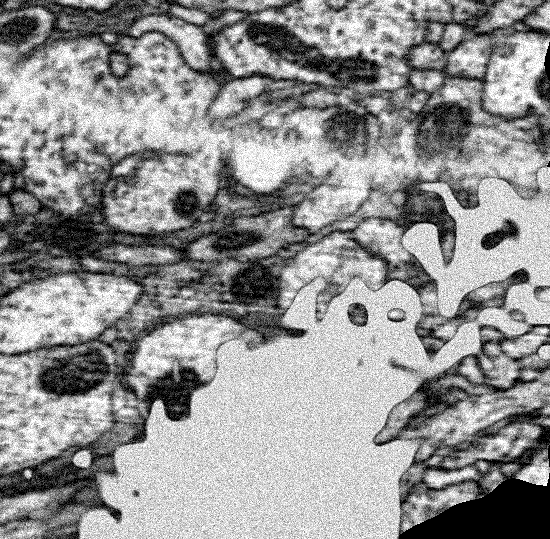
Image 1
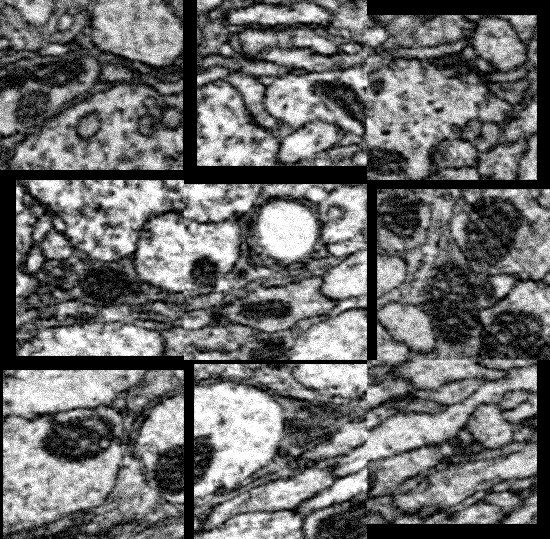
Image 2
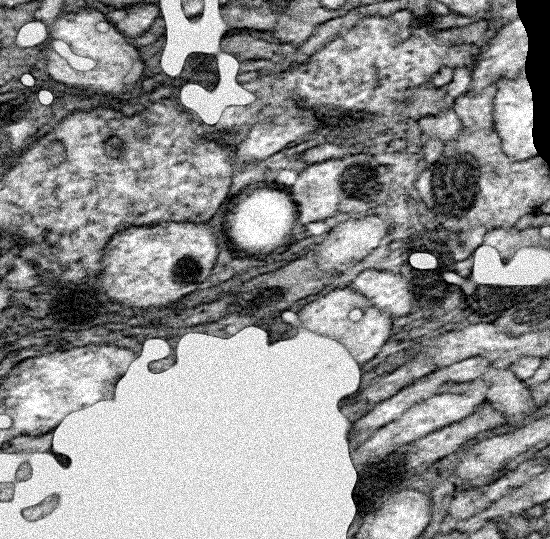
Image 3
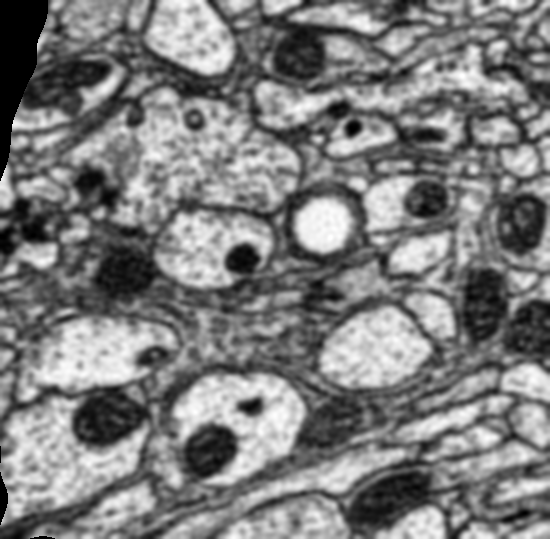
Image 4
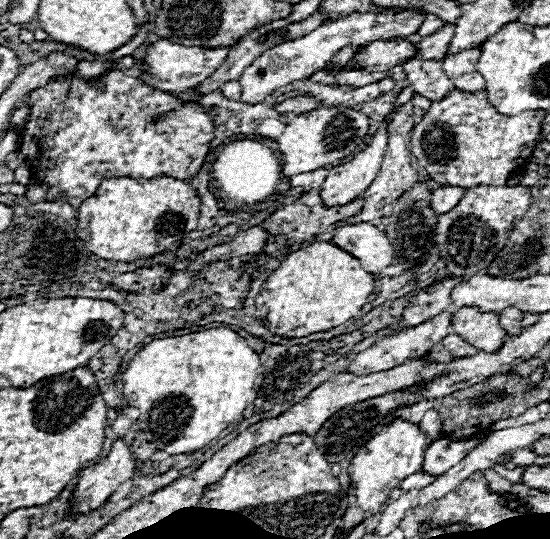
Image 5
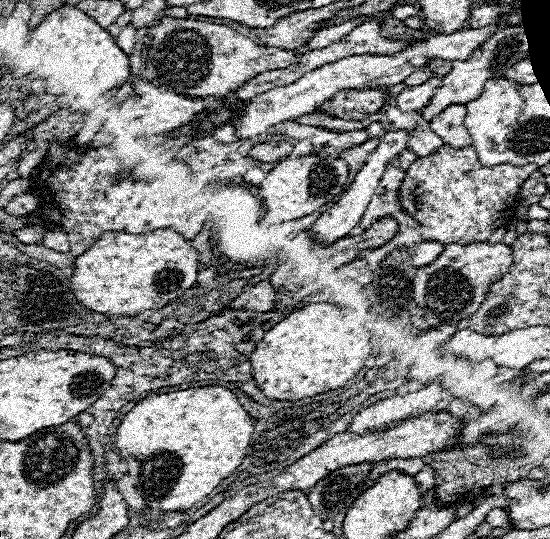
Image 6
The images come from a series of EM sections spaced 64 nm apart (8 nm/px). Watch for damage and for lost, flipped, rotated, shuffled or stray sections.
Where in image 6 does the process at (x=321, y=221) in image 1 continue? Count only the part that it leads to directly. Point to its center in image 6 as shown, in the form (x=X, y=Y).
(x=339, y=221)

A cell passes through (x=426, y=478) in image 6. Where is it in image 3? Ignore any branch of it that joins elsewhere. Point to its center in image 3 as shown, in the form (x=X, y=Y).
(x=441, y=497)

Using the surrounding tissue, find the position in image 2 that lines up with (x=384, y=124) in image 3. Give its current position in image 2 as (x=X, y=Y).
(x=406, y=168)

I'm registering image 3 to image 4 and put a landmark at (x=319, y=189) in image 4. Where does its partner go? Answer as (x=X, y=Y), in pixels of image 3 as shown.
(x=249, y=190)

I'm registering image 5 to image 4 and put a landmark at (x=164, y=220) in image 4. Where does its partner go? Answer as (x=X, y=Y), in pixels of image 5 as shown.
(x=88, y=196)

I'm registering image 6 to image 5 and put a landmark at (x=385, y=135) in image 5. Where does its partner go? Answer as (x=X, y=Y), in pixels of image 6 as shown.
(x=369, y=183)

